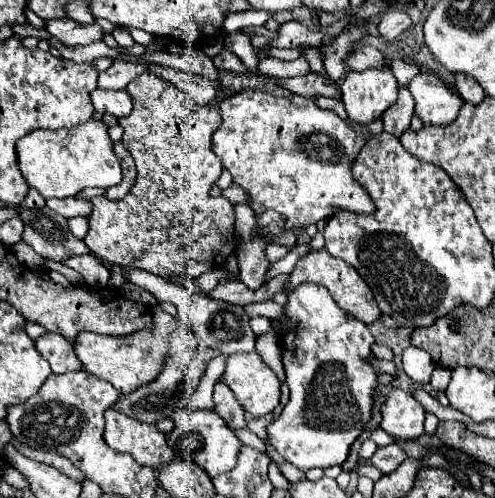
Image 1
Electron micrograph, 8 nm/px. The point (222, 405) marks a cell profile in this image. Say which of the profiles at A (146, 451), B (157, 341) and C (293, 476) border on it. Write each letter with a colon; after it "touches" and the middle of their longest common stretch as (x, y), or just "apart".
A: apart
B: apart
C: apart

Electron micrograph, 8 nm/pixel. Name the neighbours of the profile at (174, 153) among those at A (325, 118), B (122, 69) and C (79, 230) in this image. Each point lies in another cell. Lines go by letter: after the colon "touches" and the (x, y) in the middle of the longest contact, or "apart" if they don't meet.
A: touches (212, 136)
B: touches (136, 77)
C: touches (88, 227)

